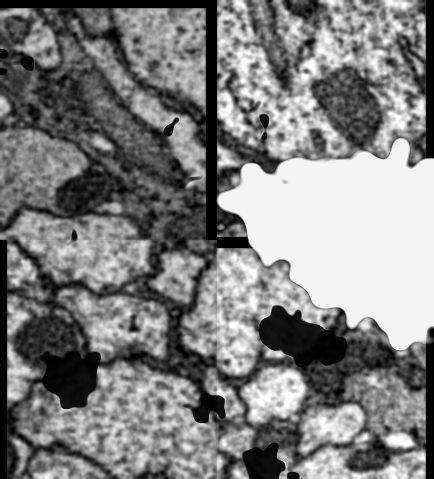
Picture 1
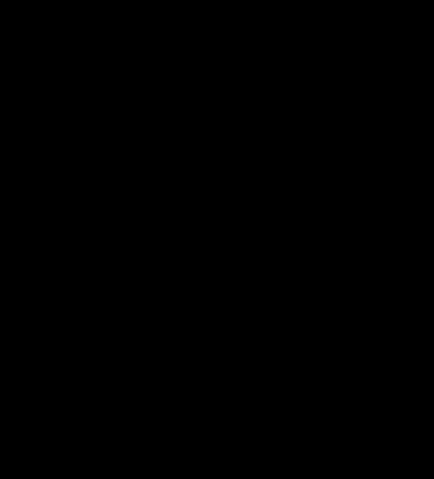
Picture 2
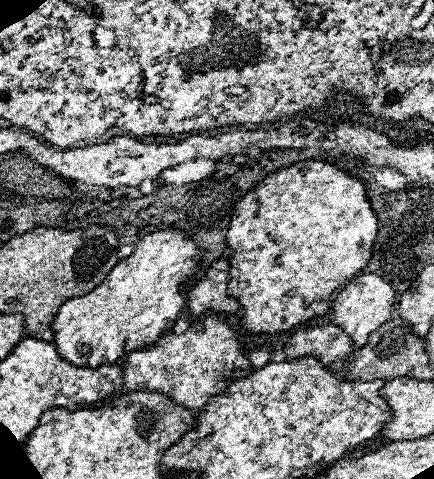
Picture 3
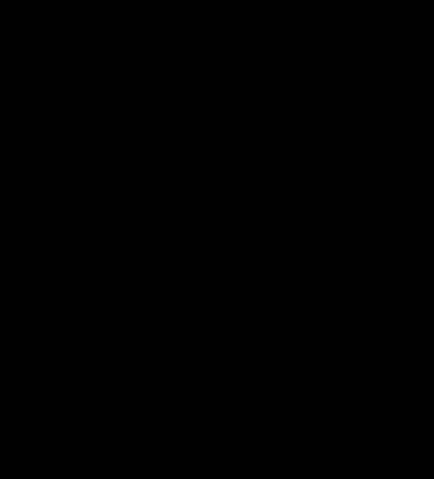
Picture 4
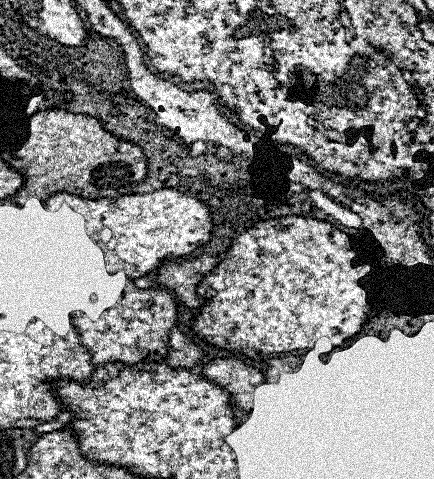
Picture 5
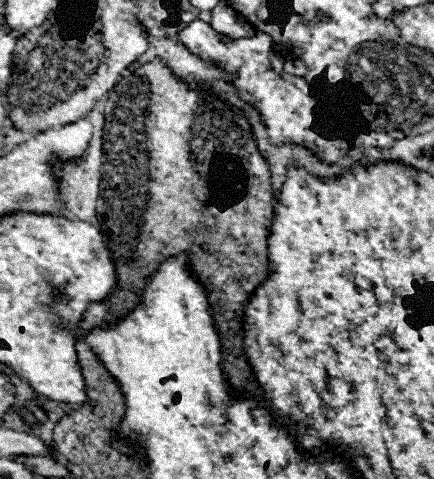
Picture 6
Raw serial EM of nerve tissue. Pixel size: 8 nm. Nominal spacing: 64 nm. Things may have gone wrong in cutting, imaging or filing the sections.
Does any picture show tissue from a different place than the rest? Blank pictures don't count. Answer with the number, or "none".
6

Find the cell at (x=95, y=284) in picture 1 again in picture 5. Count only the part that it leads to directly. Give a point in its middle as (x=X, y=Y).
(x=127, y=236)

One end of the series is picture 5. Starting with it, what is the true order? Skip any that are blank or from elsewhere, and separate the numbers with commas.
5, 3, 1

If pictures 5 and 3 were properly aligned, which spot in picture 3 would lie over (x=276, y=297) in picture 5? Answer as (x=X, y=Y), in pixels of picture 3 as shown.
(x=299, y=249)

